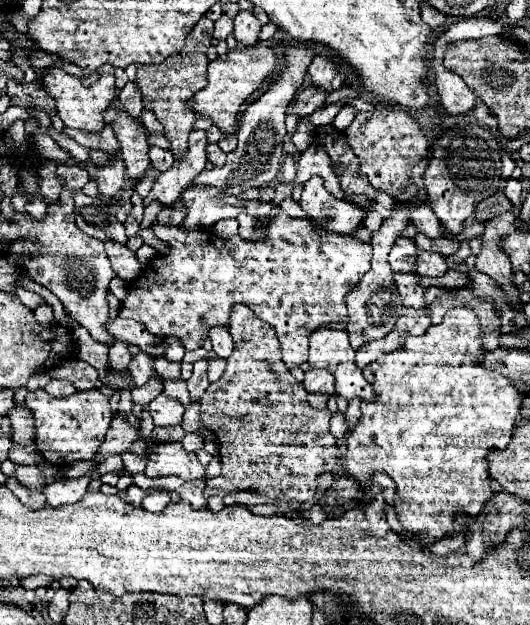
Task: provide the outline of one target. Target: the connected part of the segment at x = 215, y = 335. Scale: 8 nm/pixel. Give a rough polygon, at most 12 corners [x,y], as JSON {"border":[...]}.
{"border":[[228,327],[210,329],[216,357],[228,359],[234,341]]}

